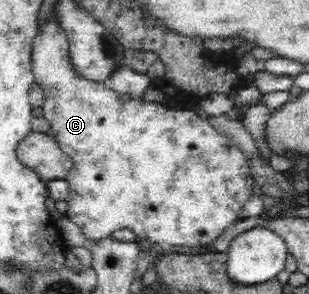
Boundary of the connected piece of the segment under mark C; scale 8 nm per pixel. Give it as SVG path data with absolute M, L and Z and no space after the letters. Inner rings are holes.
M54 17L50 19L50 22L46 24L46 28L42 28L39 30L38 36L34 39L32 52L31 52L31 65L32 65L32 74L34 77L34 83L38 84L40 88L44 91L44 102L42 106L42 113L43 117L48 121L50 125L50 133L52 134L56 143L58 143L58 147L60 150L68 155L72 160L72 169L68 176L65 178L68 181L69 189L70 189L70 196L67 198L68 203L68 210L66 216L79 227L82 231L82 234L88 240L102 240L103 238L110 237L110 234L118 229L128 228L137 240L145 239L150 242L150 244L168 244L168 246L188 246L188 248L202 248L203 246L209 246L212 244L219 236L224 234L226 228L228 228L233 222L236 222L240 217L238 214L242 211L244 204L246 201L254 194L252 189L254 188L255 182L250 174L249 162L246 161L246 157L244 153L241 151L241 148L238 148L229 138L226 138L224 135L219 133L217 129L215 129L207 120L203 120L198 114L194 113L194 111L190 111L188 109L180 109L180 110L172 110L165 108L162 104L157 103L156 101L142 101L140 97L137 98L129 98L125 99L125 97L120 96L118 92L110 87L107 81L96 81L96 80L89 80L85 76L80 76L73 67L70 51L69 51L69 40L66 37L66 34L63 32L62 28L59 28L58 22L55 20Z

